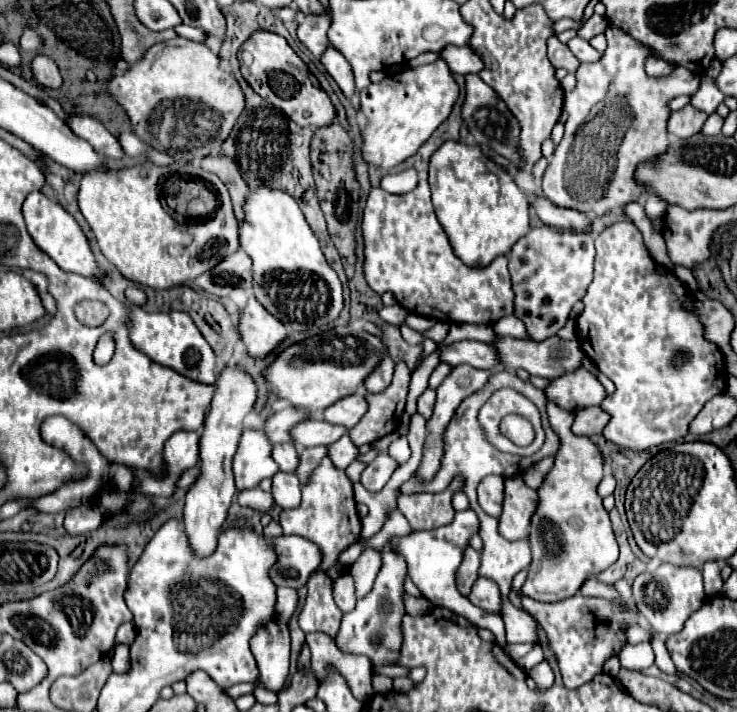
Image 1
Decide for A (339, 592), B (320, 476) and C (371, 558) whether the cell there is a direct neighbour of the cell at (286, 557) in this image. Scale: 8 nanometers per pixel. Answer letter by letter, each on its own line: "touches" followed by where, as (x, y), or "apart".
A: apart
B: touches (309, 541)
C: apart

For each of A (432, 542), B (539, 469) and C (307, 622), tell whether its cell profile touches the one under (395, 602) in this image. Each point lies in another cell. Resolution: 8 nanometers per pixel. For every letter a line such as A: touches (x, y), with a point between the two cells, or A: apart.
A: touches (400, 556)
B: apart
C: touches (339, 626)

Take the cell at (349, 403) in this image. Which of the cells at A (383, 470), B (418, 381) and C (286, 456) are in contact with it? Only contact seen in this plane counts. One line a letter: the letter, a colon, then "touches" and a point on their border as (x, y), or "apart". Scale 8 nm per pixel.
A: apart
B: apart
C: apart

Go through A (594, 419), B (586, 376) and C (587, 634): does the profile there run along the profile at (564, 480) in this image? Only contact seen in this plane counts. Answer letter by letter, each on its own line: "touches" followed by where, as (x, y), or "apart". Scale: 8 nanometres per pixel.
A: touches (573, 432)
B: touches (560, 406)
C: touches (549, 602)

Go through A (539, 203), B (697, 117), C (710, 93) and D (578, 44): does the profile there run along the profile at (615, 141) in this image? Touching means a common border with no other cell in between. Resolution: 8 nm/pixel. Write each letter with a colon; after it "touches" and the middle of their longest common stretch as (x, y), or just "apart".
A: touches (565, 206)
B: touches (666, 125)
C: touches (697, 86)
D: touches (594, 61)

